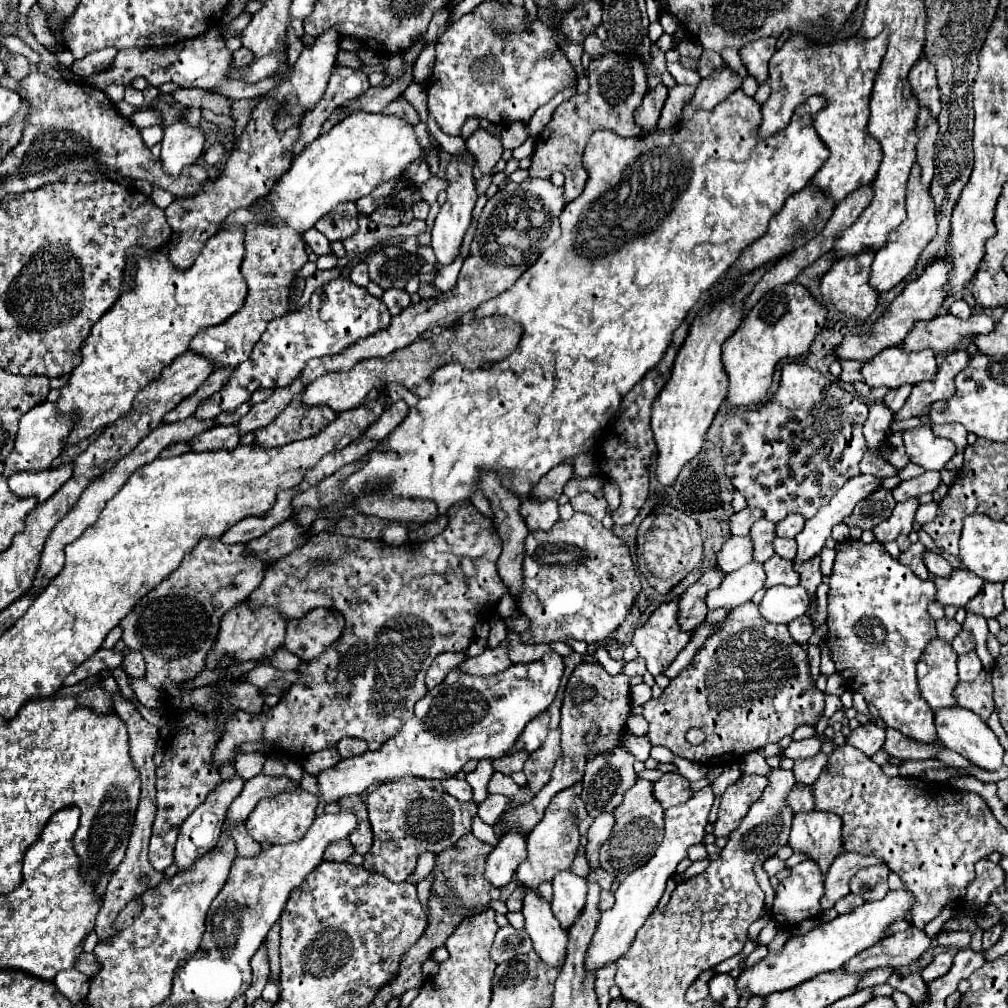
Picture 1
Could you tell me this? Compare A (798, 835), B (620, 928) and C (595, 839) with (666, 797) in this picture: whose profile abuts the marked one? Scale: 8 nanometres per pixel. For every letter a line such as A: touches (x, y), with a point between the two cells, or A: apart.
A: apart
B: touches (681, 803)
C: apart

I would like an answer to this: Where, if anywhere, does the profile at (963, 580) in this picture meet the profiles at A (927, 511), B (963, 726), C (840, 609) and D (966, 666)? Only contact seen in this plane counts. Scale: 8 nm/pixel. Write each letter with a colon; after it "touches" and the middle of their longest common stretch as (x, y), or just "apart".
A: apart
B: apart
C: touches (935, 586)
D: apart

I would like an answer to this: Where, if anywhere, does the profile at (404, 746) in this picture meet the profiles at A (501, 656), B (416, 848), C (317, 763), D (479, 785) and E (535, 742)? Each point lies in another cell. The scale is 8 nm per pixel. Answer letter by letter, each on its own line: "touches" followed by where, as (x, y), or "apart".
A: touches (483, 675)
B: touches (413, 776)
C: touches (328, 768)
D: touches (485, 758)
E: touches (530, 721)

